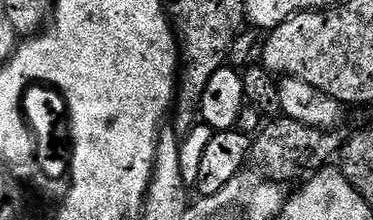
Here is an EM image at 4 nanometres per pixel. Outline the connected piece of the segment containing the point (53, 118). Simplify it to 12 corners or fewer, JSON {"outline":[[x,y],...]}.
{"outline":[[28,79],[18,121],[32,126],[31,168],[70,175],[73,106],[52,79]]}

